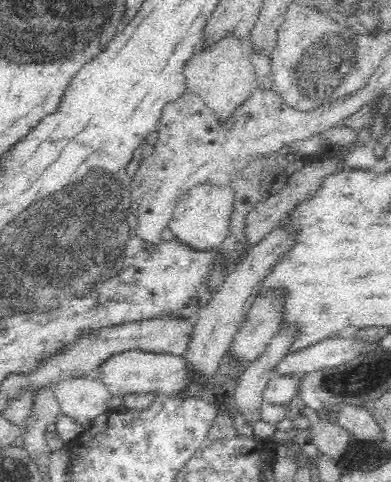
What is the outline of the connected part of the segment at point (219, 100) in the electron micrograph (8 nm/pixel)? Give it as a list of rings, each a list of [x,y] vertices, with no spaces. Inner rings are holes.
[[[228,36],[220,42],[205,48],[200,46],[197,52],[188,60],[188,68],[184,70],[188,90],[196,93],[204,102],[214,110],[216,116],[228,117],[234,115],[237,109],[245,104],[250,94],[257,88],[255,68],[251,63],[249,54],[245,52],[244,39]]]

